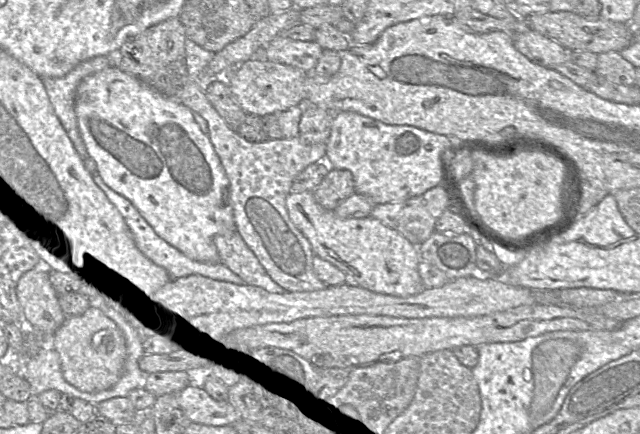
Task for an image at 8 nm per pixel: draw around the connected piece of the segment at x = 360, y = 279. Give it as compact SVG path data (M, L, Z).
M312 191L289 193L286 207L291 221L308 239L314 254L345 273L349 279L346 284L397 297L413 296L424 290L418 272L419 247L378 219L340 218L318 204Z

